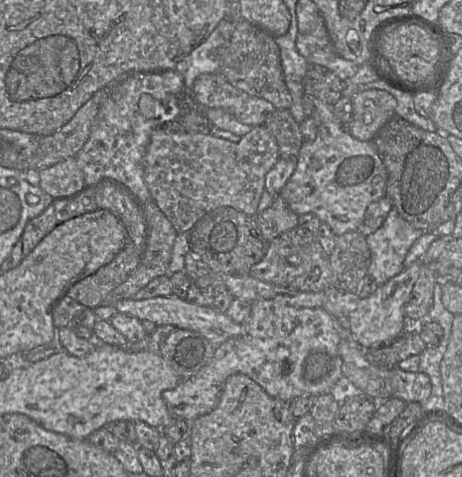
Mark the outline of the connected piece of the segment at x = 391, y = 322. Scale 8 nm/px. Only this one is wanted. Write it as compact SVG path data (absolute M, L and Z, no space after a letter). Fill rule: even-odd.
M416 261L404 268L401 273L378 286L371 296L360 299L357 308L349 314L347 327L350 329L354 340L364 349L392 340L402 334L409 325L412 325L406 318L404 306L419 277L421 266L422 262Z

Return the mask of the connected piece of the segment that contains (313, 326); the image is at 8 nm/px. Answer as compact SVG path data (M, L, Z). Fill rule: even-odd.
M262 299L251 303L251 312L244 325L244 333L232 337L219 345L211 360L193 376L182 379L171 390L165 390L162 398L173 418L193 422L213 411L219 402L222 387L227 378L241 373L250 377L273 398L292 401L300 396L315 396L330 393L344 378L342 359L339 354L340 337L335 328L335 317L323 308L298 308L273 299Z

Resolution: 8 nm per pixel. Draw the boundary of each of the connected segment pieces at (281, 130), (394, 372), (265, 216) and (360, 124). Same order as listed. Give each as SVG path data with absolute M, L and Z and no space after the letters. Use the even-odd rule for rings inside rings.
M276 109L263 123L275 137L279 147L279 156L283 159L297 159L304 143L299 123L288 109Z
M397 366L390 370L390 397L406 403L424 403L431 394L432 385L428 375L406 372Z
M277 195L272 205L255 216L263 237L270 242L280 234L298 226L299 215L287 206L280 195Z
M369 89L355 94L351 99L353 118L349 133L360 141L372 141L395 114L395 98L385 90Z

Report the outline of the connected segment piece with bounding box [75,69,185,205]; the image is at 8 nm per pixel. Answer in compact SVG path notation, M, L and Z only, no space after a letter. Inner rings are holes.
M175 69L136 72L108 85L112 85L111 92L101 104L90 136L75 158L84 173L87 186L107 179L112 180L127 189L140 205L144 205L152 199L144 180L143 157L152 132L179 115L176 95L185 89L184 78ZM143 94L149 94L159 100L165 107L165 114L159 118L146 118L139 108L140 97Z

